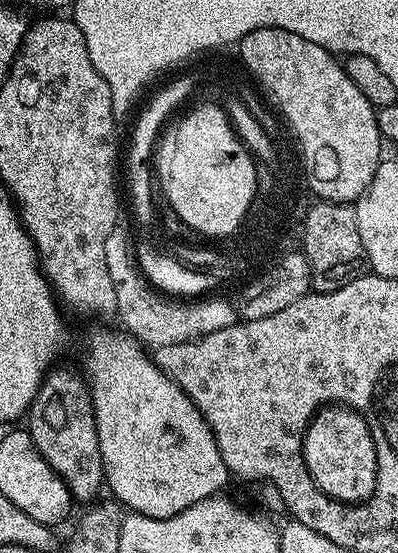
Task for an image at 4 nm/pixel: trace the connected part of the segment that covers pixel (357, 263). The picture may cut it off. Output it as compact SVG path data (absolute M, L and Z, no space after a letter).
M331 203L316 207L308 218L307 247L312 256L313 292L333 291L365 274L368 254L362 245L362 236L358 234L355 206L344 208Z

